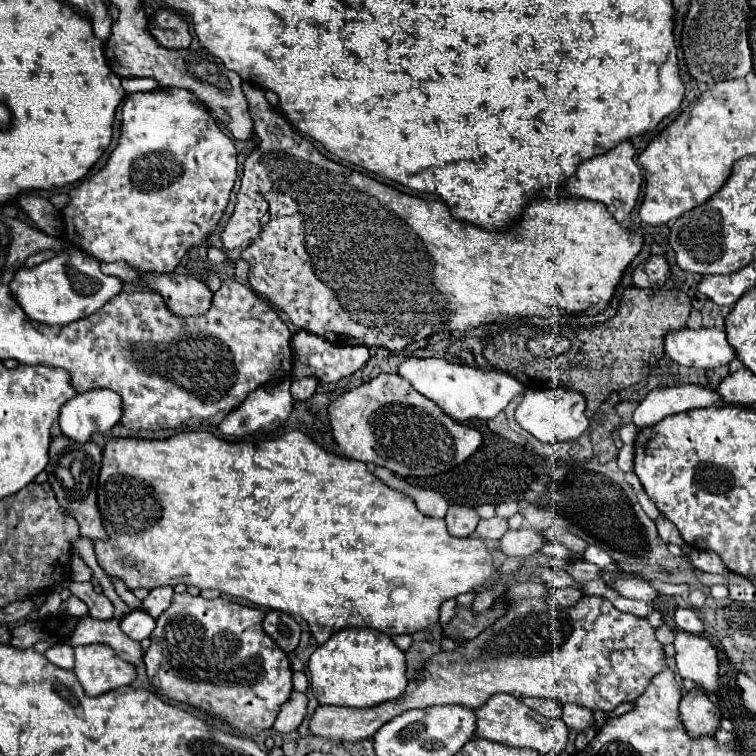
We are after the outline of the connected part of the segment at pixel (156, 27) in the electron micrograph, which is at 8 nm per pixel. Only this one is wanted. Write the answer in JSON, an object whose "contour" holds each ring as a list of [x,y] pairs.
{"contour":[[[158,10],[150,22],[150,34],[162,42],[164,48],[184,50],[190,46],[192,36],[188,22],[170,10]]]}

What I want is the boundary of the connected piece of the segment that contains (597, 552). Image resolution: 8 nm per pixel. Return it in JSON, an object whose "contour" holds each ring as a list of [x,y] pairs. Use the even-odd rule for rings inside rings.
{"contour":[[[588,546],[588,550],[584,552],[584,558],[590,560],[590,562],[594,562],[594,564],[600,566],[600,568],[606,568],[606,566],[614,564],[612,556],[606,554],[606,552],[604,552],[602,548],[598,548],[598,546]]]}

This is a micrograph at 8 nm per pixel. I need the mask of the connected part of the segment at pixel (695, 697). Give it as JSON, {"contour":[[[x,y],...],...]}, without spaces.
{"contour":[[[702,686],[686,692],[680,700],[680,718],[692,736],[708,736],[720,722],[720,710]]]}

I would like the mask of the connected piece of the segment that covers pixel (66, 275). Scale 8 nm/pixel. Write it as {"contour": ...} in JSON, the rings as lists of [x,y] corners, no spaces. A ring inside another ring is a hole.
{"contour":[[[64,244],[66,252],[60,256],[54,256],[52,260],[46,260],[34,268],[22,268],[14,276],[14,282],[10,284],[10,290],[26,316],[40,324],[70,324],[76,320],[82,320],[96,312],[100,306],[104,306],[108,300],[118,296],[124,288],[124,282],[116,276],[108,276],[100,272],[98,260],[90,258],[88,254],[82,254],[82,250],[74,250],[74,246]]]}

